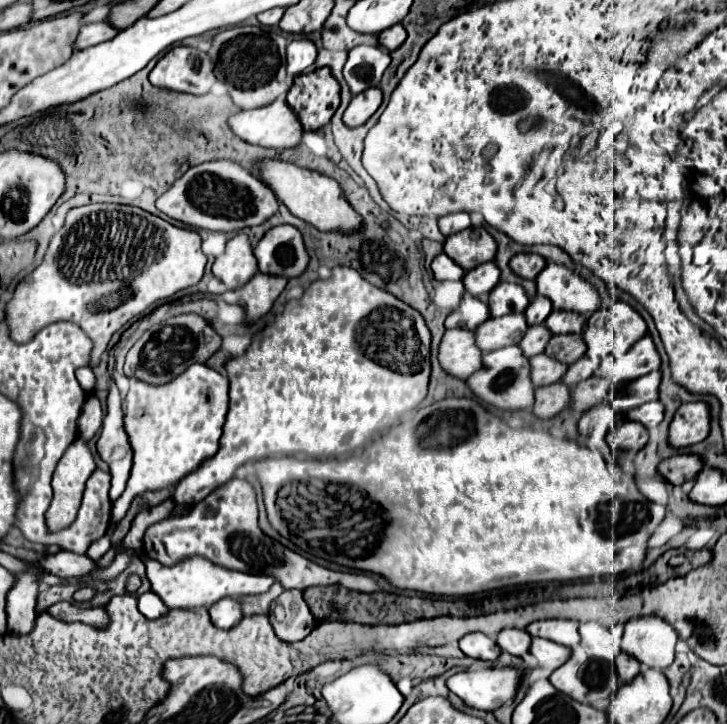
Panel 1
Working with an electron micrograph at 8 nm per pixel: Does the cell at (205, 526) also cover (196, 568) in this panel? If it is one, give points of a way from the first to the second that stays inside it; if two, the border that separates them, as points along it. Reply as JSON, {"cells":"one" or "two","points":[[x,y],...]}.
{"cells":"two","points":[[145,559],[158,561],[161,565],[175,566],[181,561],[199,556],[225,569],[253,575],[272,575],[276,579]]}

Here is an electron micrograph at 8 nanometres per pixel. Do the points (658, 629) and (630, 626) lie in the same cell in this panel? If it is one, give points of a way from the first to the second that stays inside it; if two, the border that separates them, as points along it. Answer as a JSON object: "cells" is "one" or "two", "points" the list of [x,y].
{"cells":"one","points":[[644,626]]}

